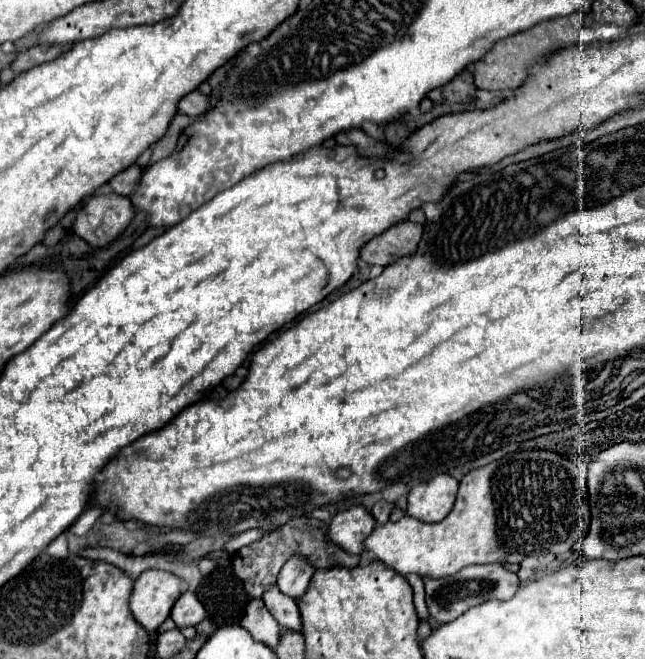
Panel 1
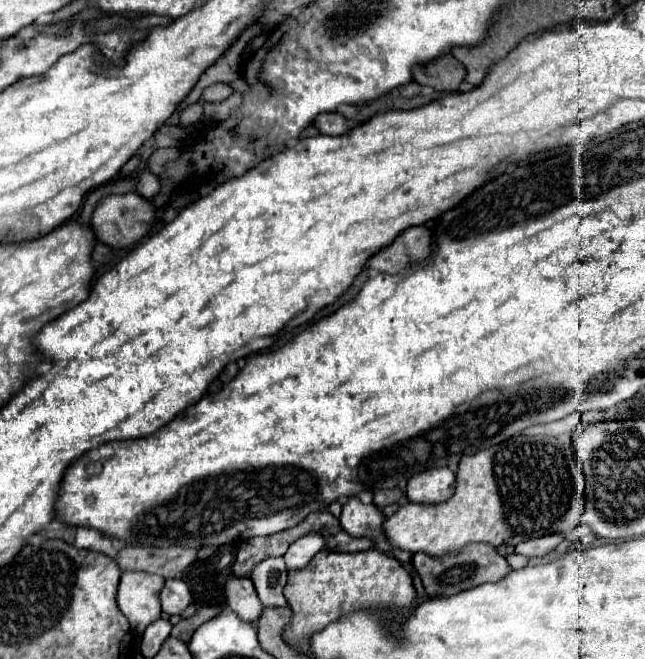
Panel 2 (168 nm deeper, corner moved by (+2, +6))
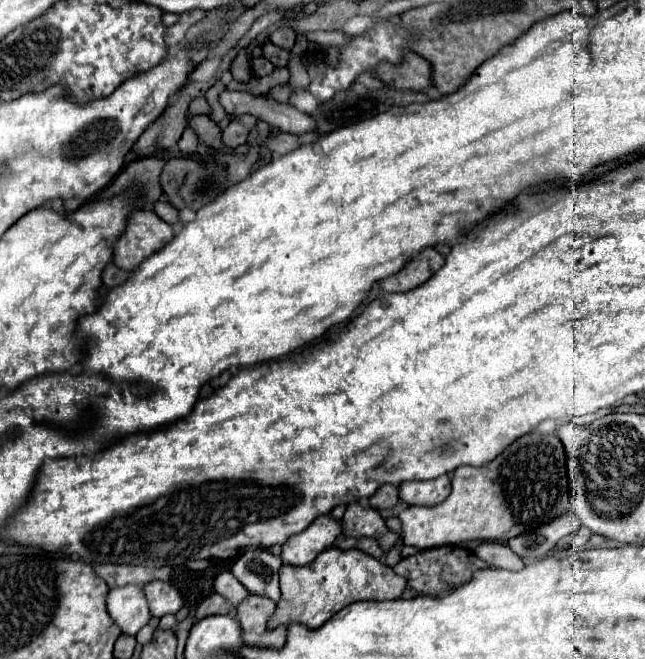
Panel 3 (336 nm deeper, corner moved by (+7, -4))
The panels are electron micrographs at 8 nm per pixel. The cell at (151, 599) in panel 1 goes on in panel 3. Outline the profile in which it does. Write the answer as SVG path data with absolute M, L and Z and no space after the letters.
M124 585L110 589L108 613L114 619L114 623L122 629L122 633L136 635L150 621L148 601L142 587Z

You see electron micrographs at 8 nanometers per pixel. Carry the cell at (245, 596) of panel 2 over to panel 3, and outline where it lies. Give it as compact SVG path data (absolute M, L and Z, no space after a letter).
M230 571L226 573L220 573L216 579L214 579L214 589L216 593L220 593L228 603L232 603L232 613L236 613L236 607L248 599L248 591L246 587L242 587L242 583L238 583L238 579L234 579L234 575Z

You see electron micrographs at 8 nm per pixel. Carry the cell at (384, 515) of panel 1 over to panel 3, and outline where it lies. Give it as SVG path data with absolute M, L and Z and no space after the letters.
M382 487L370 497L370 507L376 511L392 509L398 503L398 487Z

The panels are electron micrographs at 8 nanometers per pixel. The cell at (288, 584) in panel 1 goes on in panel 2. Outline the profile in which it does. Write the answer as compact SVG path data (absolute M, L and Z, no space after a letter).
M315 533L313 535L299 537L287 549L287 553L283 555L285 557L285 563L287 563L287 569L303 569L313 559L313 555L317 555L323 547L325 547L323 537L319 537Z

